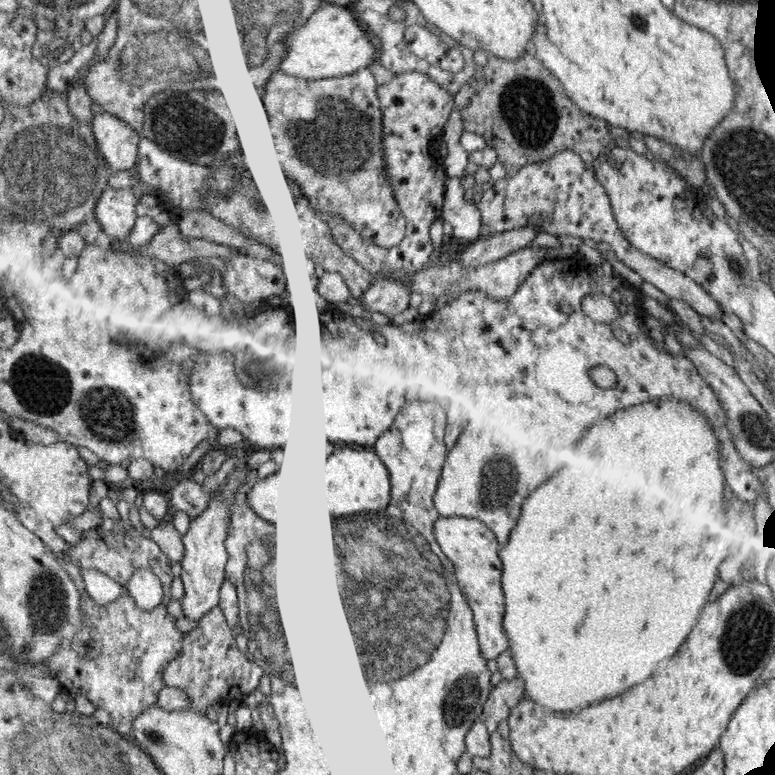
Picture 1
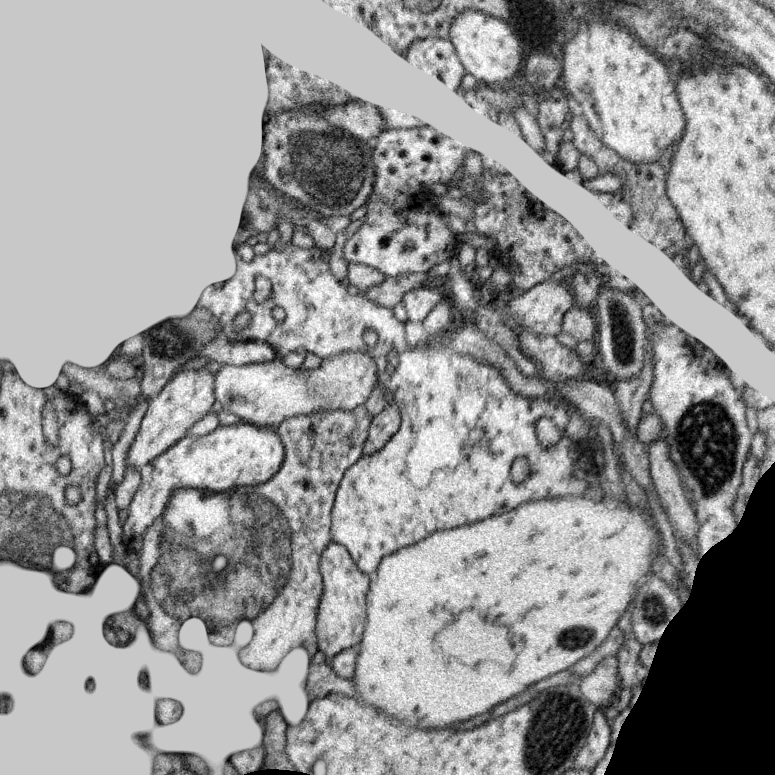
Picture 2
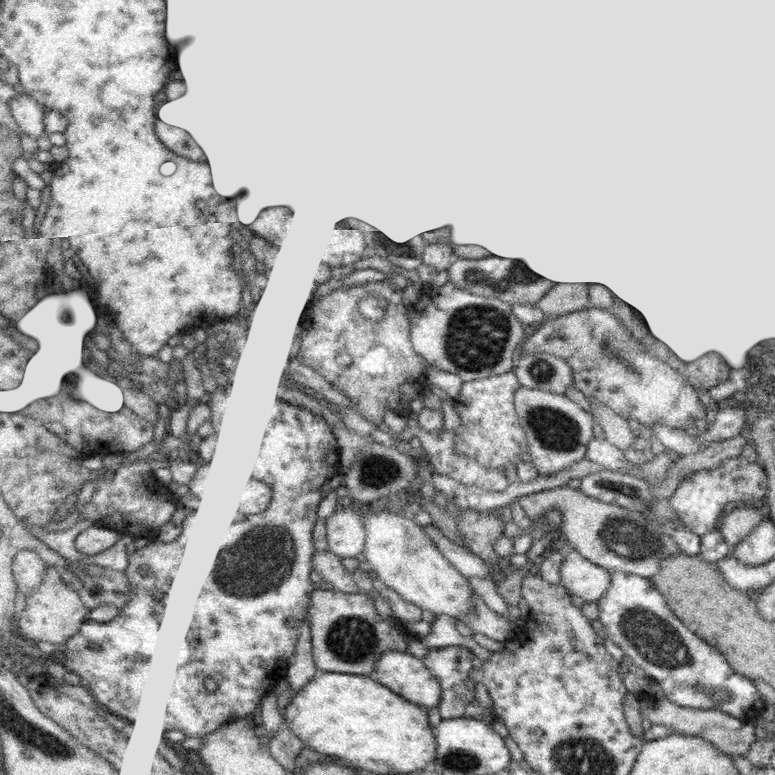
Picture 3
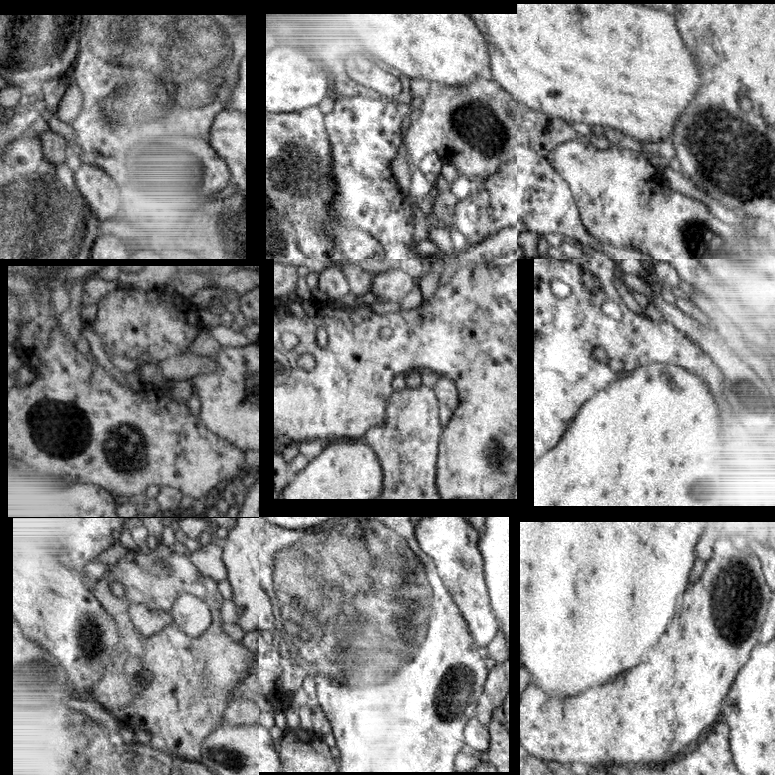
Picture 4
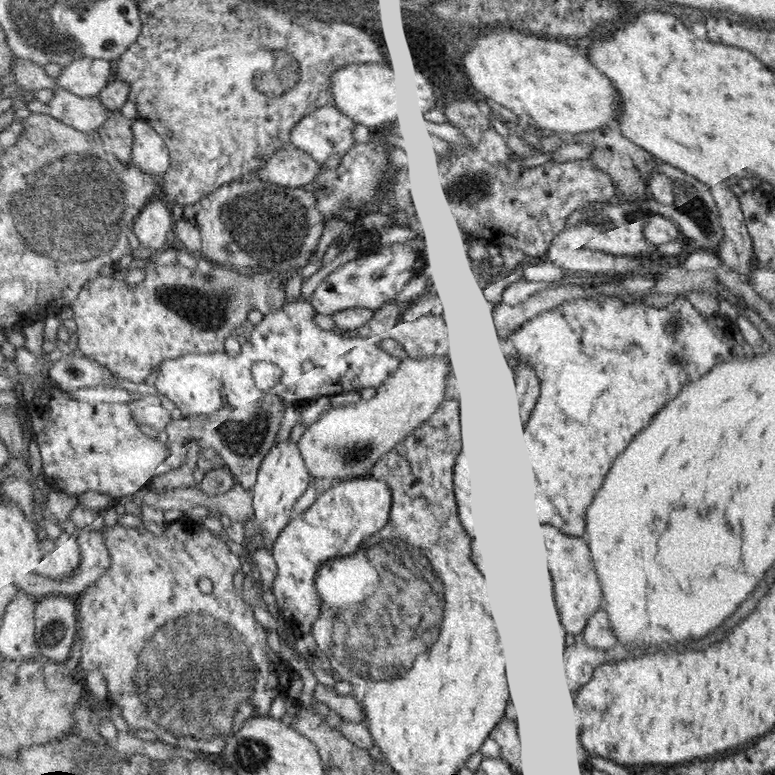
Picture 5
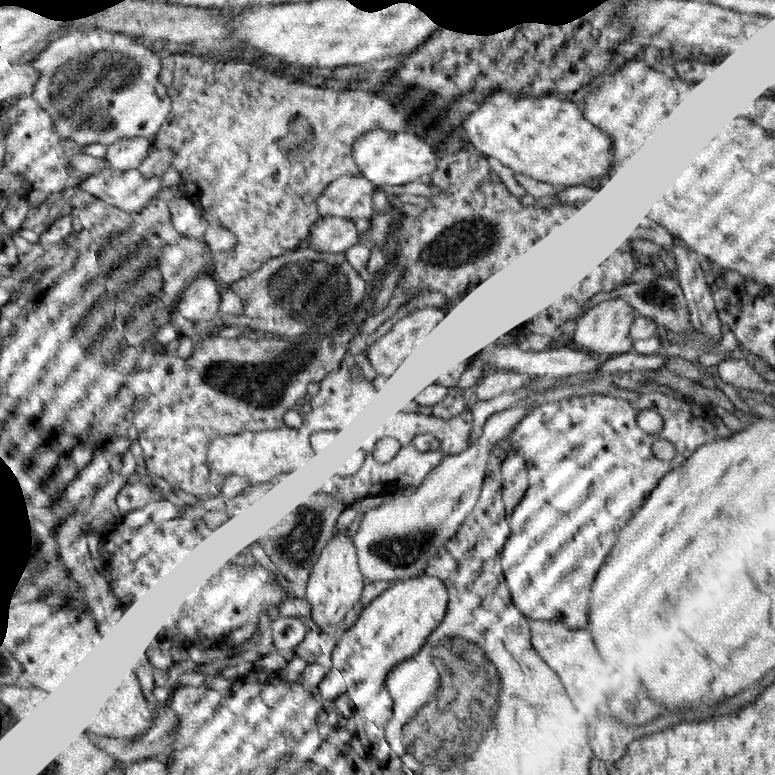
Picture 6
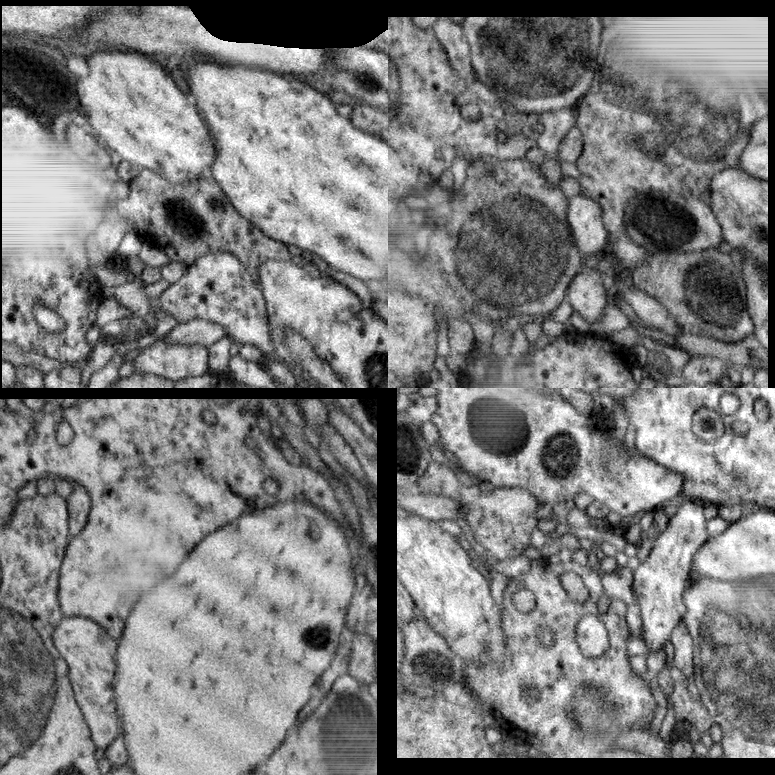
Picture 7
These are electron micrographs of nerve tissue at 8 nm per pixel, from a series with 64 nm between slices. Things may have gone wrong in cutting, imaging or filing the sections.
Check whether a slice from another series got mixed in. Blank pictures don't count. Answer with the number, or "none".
3

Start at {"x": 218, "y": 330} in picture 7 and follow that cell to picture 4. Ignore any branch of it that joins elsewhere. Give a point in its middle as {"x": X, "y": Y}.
{"x": 496, "y": 247}

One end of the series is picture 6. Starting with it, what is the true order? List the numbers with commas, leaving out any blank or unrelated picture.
6, 5, 2, 7, 4, 1

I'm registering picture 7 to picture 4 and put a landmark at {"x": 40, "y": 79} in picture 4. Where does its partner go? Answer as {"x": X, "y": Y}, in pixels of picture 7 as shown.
{"x": 544, "y": 109}

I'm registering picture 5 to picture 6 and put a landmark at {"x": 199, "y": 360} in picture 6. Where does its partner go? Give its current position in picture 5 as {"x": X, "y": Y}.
{"x": 150, "y": 282}

